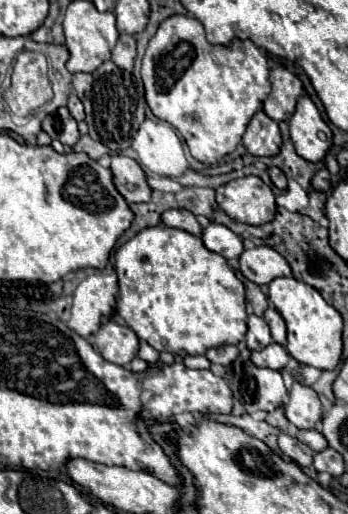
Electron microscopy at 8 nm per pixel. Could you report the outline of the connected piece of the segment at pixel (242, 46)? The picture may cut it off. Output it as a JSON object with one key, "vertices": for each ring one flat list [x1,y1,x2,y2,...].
{"vertices":[[171,16,159,24,143,56,141,78,151,112,175,126,185,138,191,156,205,164,213,164,235,150,249,120,271,92,267,54,261,48,257,48,251,40,233,40,231,48,213,46,205,38,203,24,191,16]]}

